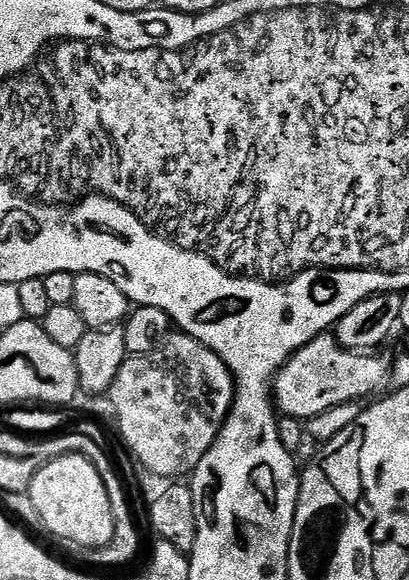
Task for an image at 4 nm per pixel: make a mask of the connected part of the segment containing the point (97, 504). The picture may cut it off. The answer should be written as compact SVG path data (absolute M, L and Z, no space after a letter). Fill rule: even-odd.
M64 454L47 462L34 476L26 496L32 502L35 517L40 517L41 524L54 537L88 550L110 544L116 527L114 498L108 493L102 476L98 476L98 468L82 455Z

